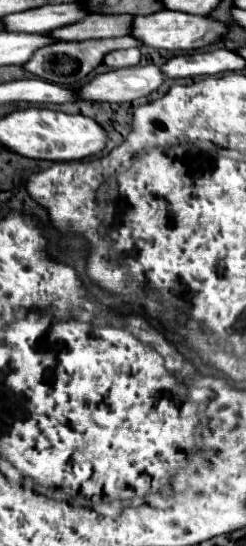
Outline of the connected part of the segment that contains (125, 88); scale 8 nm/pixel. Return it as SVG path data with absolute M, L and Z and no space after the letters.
M159 64L111 70L93 78L81 88L83 100L95 102L133 102L155 92L165 82Z

